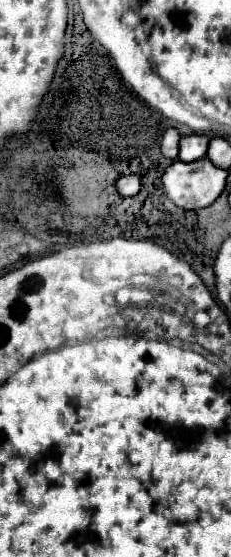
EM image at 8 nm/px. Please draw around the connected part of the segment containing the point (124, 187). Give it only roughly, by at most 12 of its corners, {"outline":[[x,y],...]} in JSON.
{"outline":[[125,175],[117,181],[123,197],[137,195],[141,189],[139,175]]}

